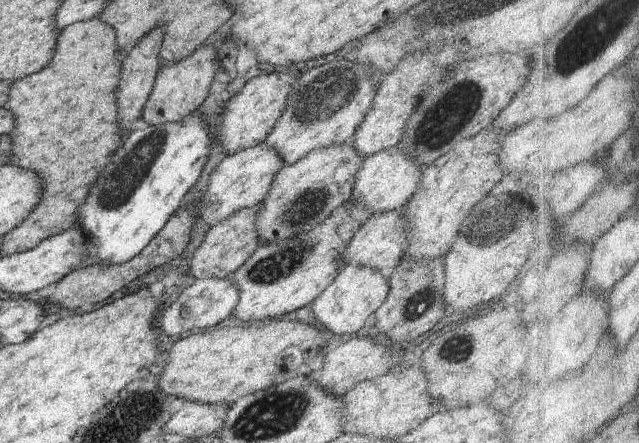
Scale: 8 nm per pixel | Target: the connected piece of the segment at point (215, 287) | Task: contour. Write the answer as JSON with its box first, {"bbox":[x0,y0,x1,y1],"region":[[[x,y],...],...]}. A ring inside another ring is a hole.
{"bbox":[155,279,238,336],"region":[[[198,279],[190,287],[185,288],[180,296],[177,295],[177,300],[174,300],[160,314],[160,318],[155,320],[155,325],[158,325],[162,333],[168,336],[180,336],[184,332],[204,330],[208,326],[218,324],[224,318],[235,314],[235,306],[238,306],[238,288],[236,288],[232,279]]]}

